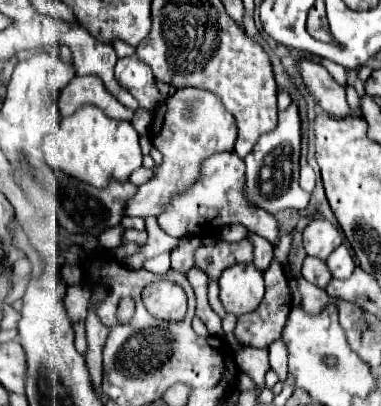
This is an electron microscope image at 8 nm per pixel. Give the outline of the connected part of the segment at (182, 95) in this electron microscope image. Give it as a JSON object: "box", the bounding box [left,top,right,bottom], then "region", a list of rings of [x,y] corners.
{"box":[124,87,236,217],"region":[[[184,87],[154,109],[150,133],[152,133],[150,137],[152,145],[162,153],[162,163],[154,171],[152,179],[140,185],[136,195],[126,201],[124,217],[148,217],[162,213],[170,197],[198,177],[198,165],[202,159],[220,151],[234,149],[236,123],[214,93],[204,89]]]}

